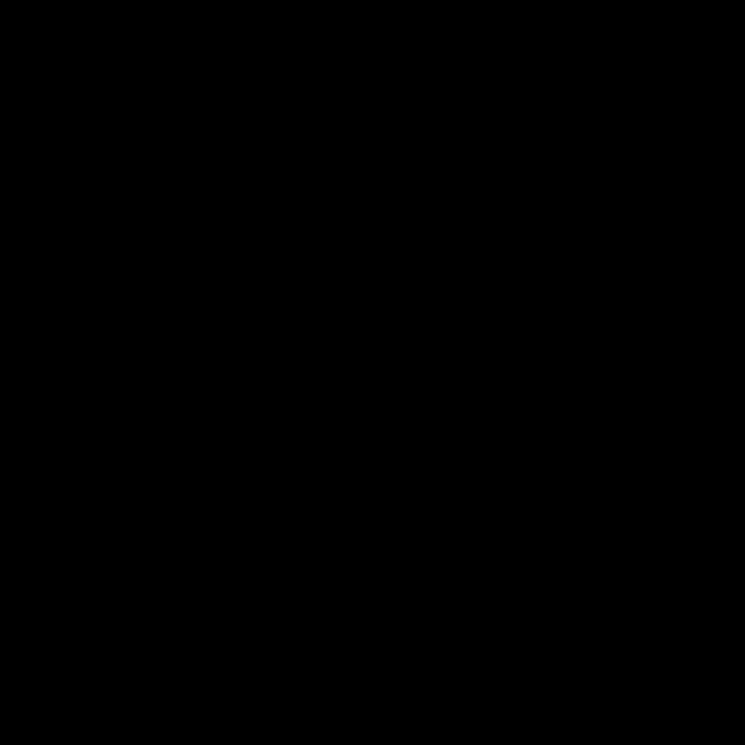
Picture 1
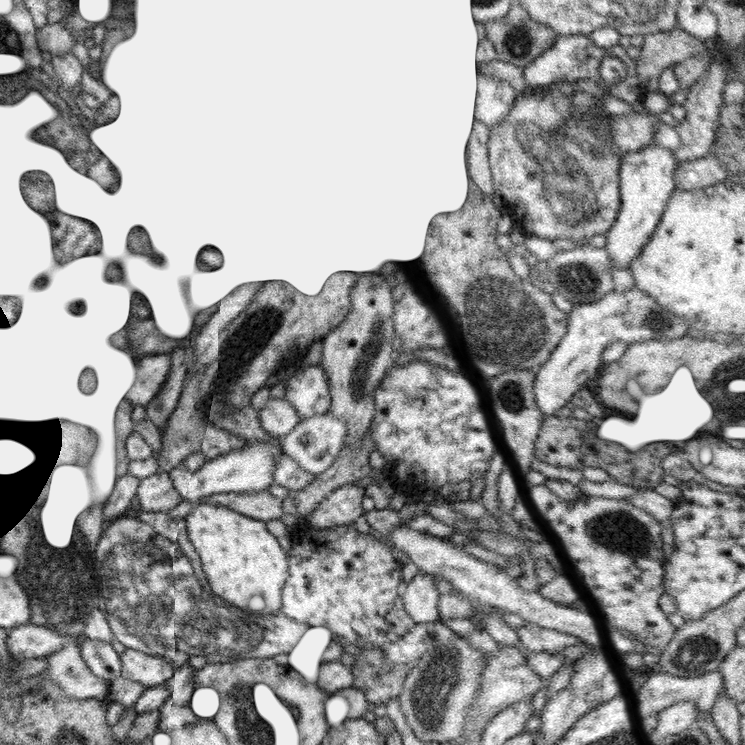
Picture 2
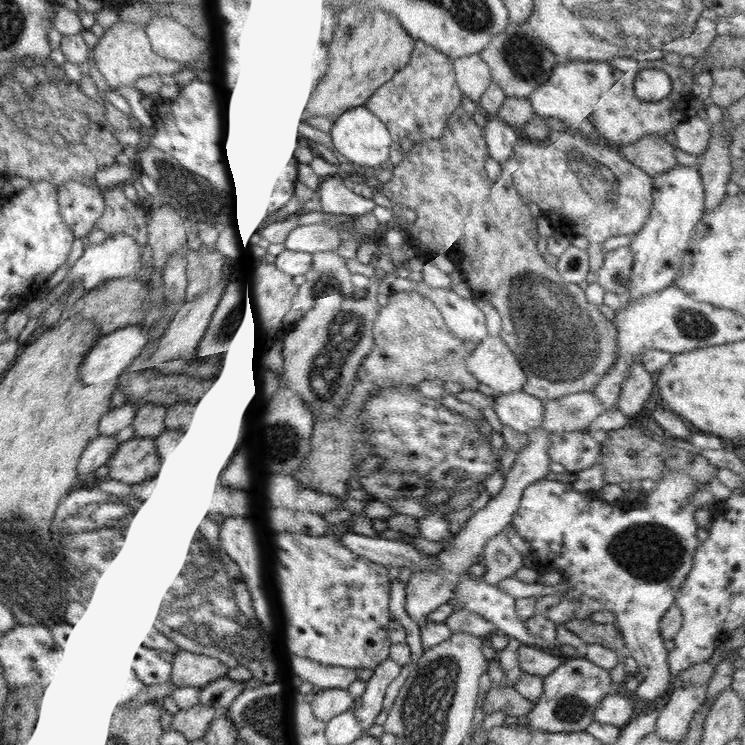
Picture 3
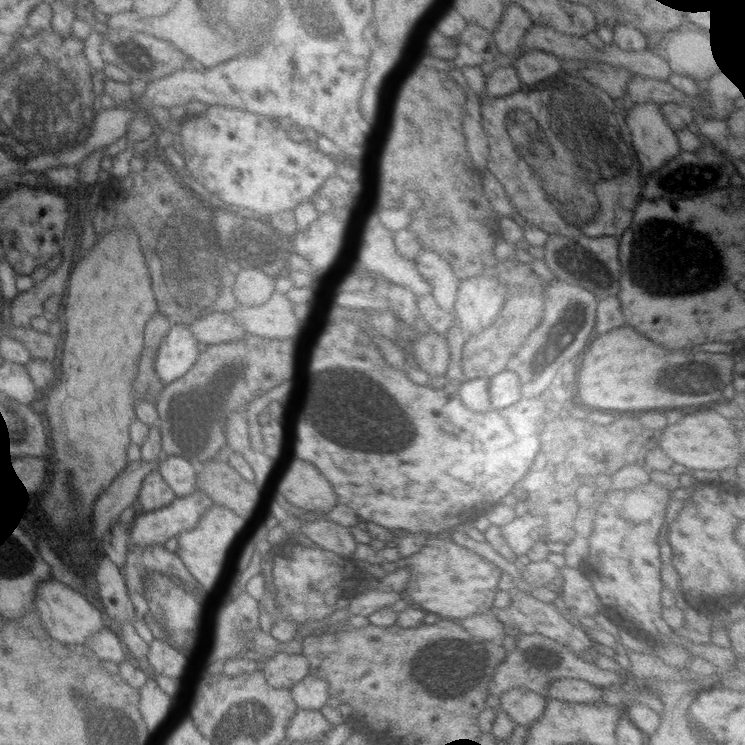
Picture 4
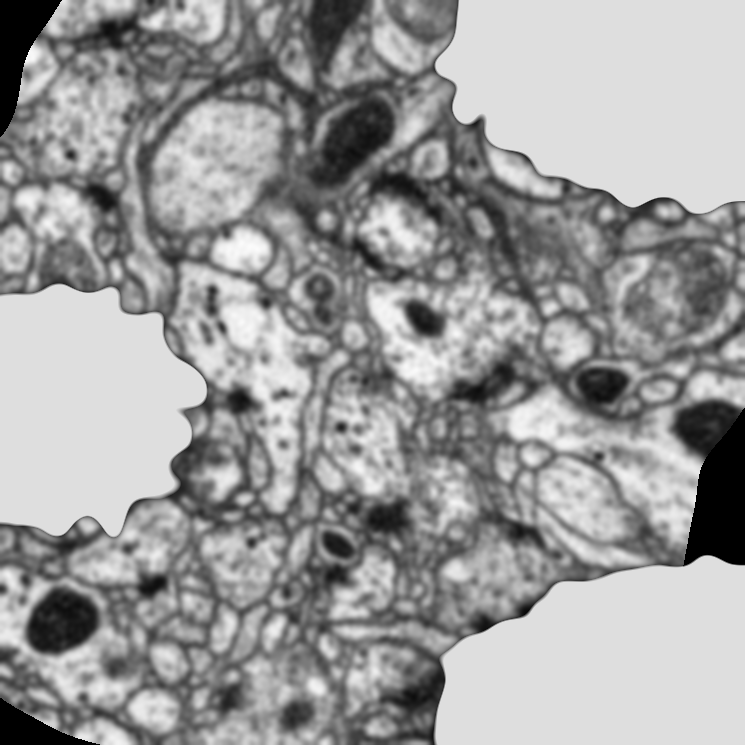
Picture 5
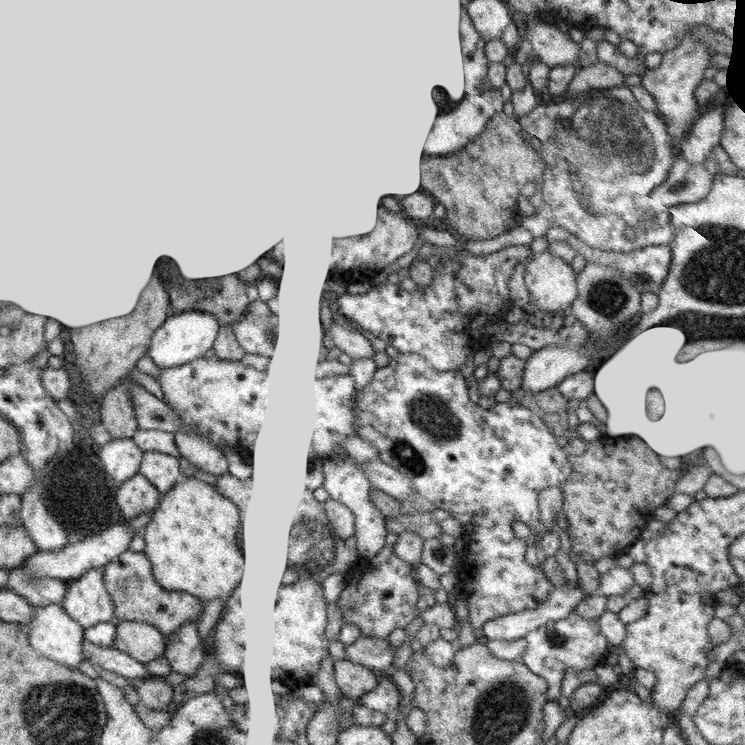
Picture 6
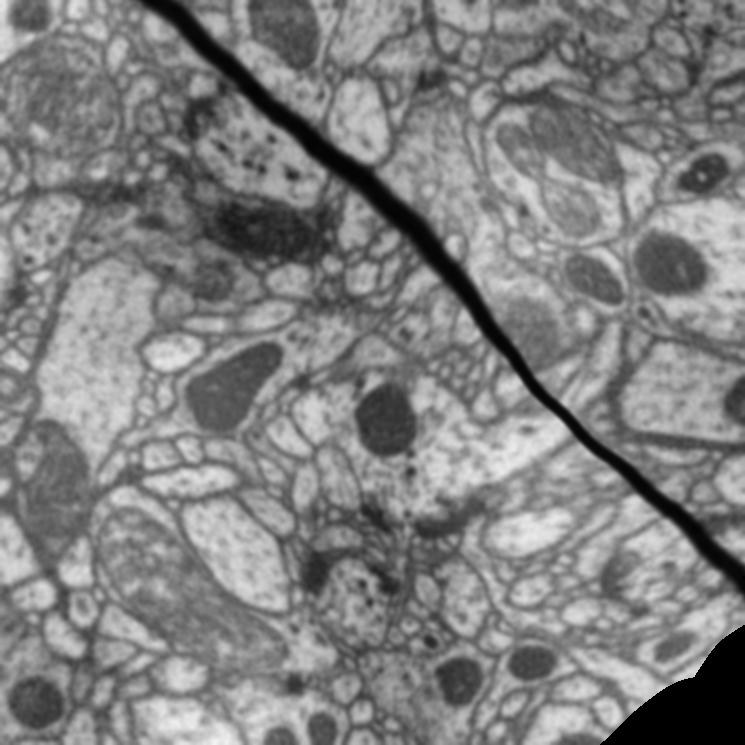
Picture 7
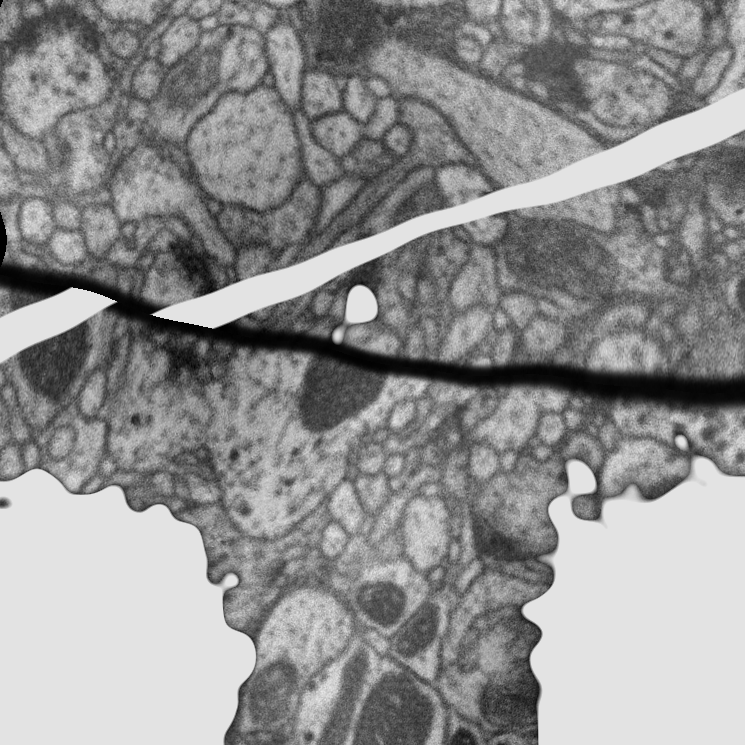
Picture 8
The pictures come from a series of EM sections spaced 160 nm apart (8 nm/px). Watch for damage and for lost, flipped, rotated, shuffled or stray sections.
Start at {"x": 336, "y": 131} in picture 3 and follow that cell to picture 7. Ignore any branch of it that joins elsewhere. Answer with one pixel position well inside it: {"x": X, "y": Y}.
{"x": 357, "y": 120}

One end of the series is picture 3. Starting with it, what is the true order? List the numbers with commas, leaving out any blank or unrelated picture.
3, 2, 7, 4, 8, 6, 5

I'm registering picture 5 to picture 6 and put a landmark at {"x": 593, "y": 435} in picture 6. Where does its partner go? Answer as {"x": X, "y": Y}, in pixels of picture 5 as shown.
{"x": 519, "y": 512}

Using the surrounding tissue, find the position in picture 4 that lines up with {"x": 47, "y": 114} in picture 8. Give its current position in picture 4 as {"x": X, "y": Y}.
{"x": 213, "y": 742}

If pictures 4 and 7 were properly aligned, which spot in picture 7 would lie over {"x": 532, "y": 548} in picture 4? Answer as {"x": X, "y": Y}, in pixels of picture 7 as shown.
{"x": 538, "y": 554}

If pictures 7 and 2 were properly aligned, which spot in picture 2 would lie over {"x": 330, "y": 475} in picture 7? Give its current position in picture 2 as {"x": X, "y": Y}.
{"x": 344, "y": 450}

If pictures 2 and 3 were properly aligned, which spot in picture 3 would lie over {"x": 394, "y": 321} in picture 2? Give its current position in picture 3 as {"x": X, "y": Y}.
{"x": 375, "y": 334}

